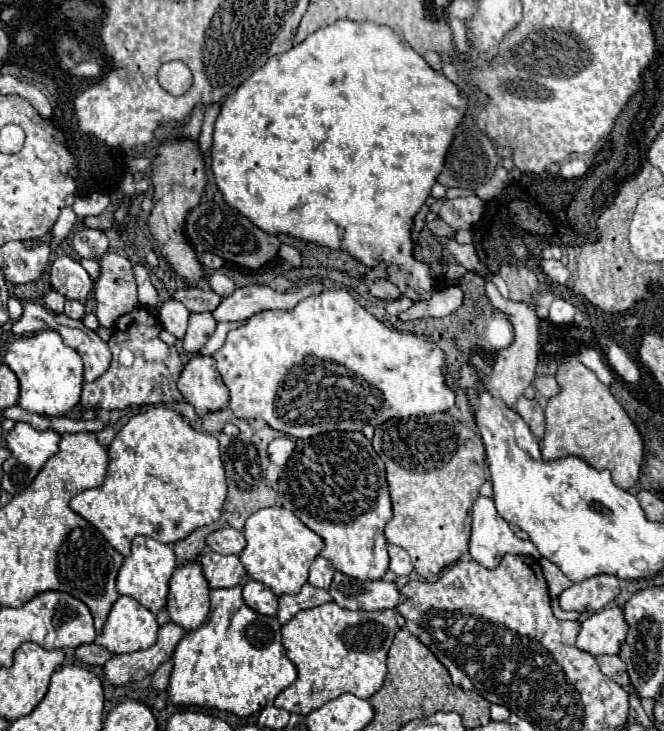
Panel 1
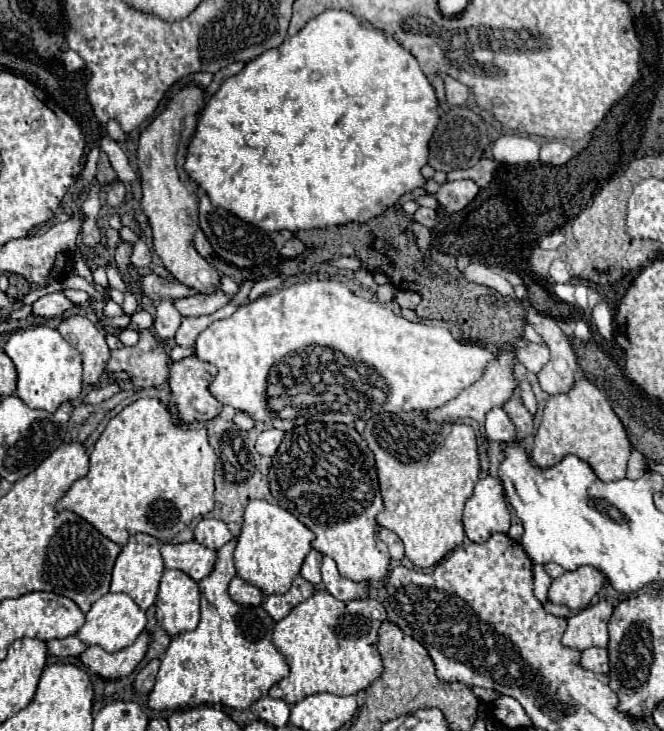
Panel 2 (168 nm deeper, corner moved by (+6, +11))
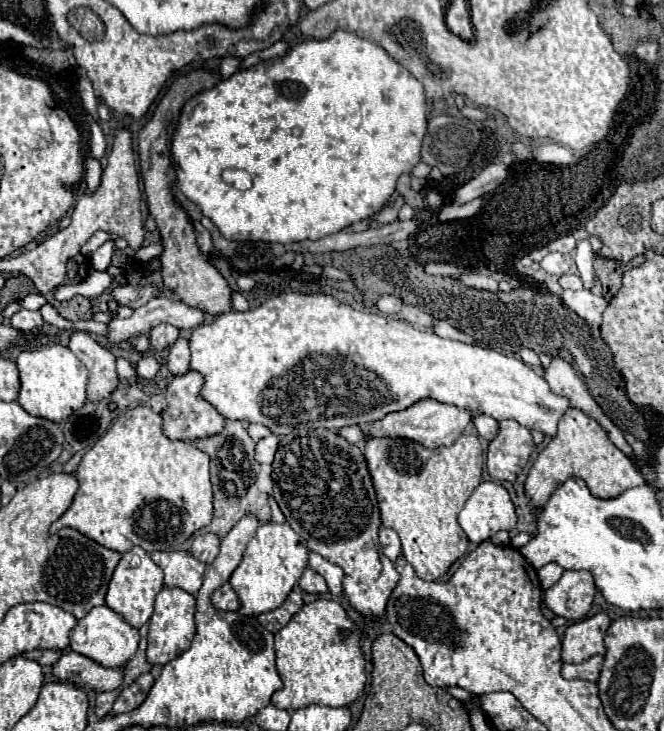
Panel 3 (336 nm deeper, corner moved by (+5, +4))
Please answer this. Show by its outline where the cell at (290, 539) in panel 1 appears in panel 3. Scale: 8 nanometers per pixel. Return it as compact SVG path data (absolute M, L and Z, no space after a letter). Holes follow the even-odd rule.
M263 523L257 529L257 535L249 541L243 561L233 571L229 585L239 597L239 613L243 615L261 615L267 611L277 609L291 589L297 585L297 581L303 575L303 569L307 567L307 545L305 541L285 523Z

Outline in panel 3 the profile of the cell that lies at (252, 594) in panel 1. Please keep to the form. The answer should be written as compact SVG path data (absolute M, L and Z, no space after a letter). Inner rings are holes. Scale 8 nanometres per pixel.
M229 583L221 585L221 587L211 595L211 603L213 603L215 609L221 609L221 611L237 611L237 609L239 609L237 593L229 587Z

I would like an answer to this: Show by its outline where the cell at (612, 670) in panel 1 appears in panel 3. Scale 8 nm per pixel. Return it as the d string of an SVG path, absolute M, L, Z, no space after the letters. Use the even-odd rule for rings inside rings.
M593 655L583 663L563 663L561 675L565 679L583 679L583 681L597 681L603 665L603 655Z

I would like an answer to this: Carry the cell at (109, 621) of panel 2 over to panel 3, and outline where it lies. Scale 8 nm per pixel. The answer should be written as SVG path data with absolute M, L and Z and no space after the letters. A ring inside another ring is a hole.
M107 605L91 609L83 619L79 619L75 629L71 631L71 649L109 669L123 667L135 655L137 643L139 643L139 631L135 627L127 625L121 619L121 615L117 615Z

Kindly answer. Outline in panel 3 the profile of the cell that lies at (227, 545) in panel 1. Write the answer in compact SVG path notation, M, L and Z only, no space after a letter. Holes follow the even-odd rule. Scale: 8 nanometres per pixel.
M205 533L205 535L195 537L189 553L191 553L195 559L199 559L201 563L211 565L213 559L217 557L217 553L219 553L219 537L213 535L213 533Z

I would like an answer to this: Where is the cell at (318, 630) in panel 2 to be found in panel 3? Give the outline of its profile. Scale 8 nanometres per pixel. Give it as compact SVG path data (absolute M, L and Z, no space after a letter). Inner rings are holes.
M317 599L303 605L291 621L275 635L277 671L283 689L275 691L271 703L289 713L311 703L327 707L347 707L365 687L365 657L359 647L361 633L333 599Z

